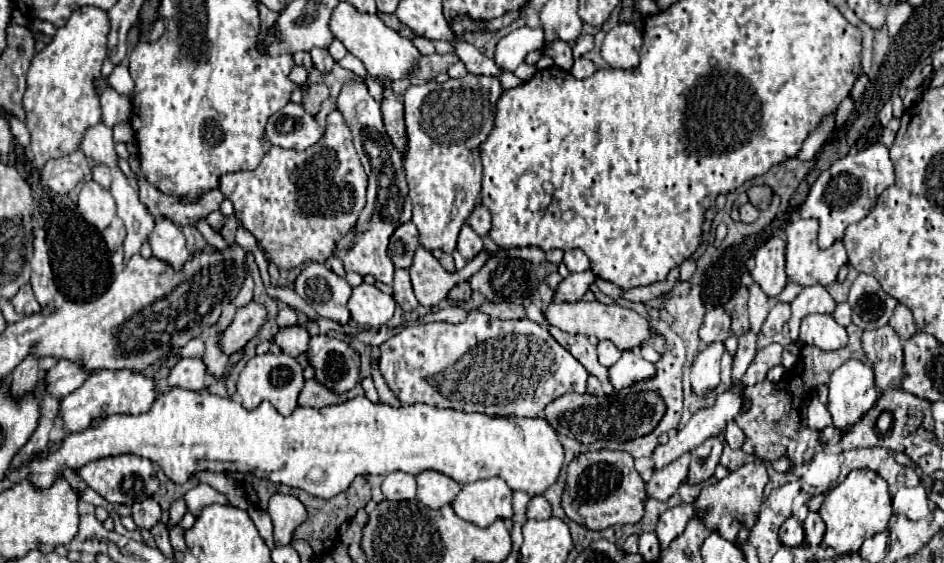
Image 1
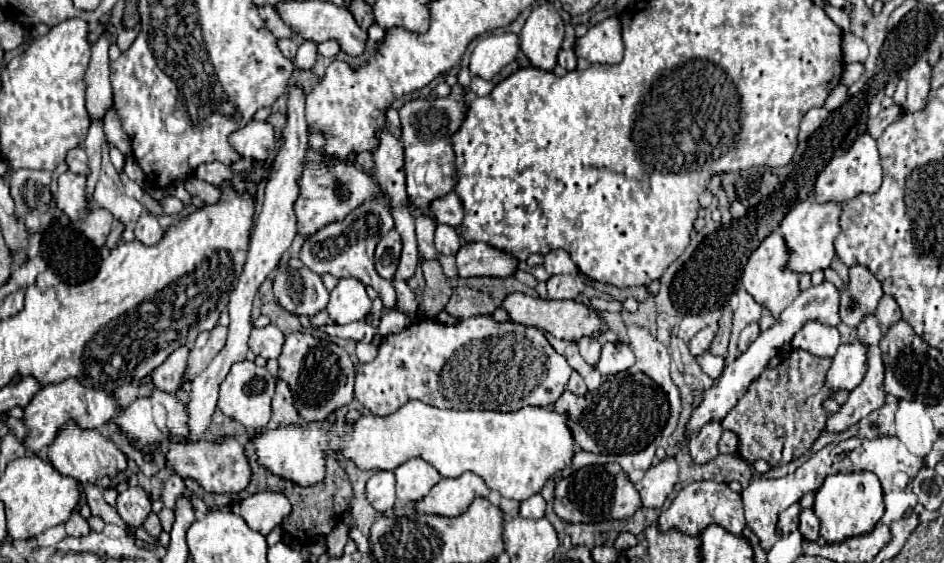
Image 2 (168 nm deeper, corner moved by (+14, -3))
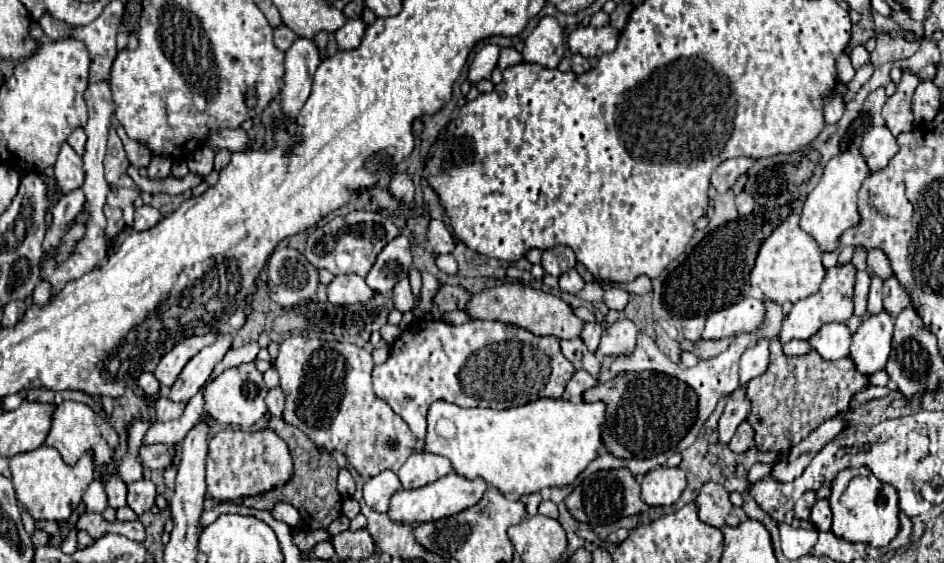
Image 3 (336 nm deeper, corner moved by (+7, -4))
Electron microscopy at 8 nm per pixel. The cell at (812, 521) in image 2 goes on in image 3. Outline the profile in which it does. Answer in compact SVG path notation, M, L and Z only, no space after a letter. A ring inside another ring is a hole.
M819 499L811 509L811 521L819 531L831 529L831 507L827 499Z

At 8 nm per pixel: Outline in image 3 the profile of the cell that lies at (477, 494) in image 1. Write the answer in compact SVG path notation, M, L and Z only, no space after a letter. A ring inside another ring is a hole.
M449 473L421 489L401 489L397 491L393 497L391 497L391 503L389 503L389 511L387 515L391 517L391 521L395 523L409 523L409 525L419 525L419 523L427 523L427 521L435 521L435 519L443 519L443 517L451 517L471 505L475 505L481 495L485 493L487 489L487 483L477 477L477 479L465 479L457 473Z

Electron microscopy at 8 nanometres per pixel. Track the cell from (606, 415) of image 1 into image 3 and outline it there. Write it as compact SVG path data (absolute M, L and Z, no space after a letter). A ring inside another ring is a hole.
M643 371L639 373L619 373L615 379L605 381L595 385L593 389L589 389L585 395L585 401L605 401L607 403L607 421L603 427L603 443L609 449L611 455L615 457L623 457L623 459L647 459L659 453L669 451L671 447L675 447L693 427L695 419L697 419L697 393L693 393L693 389L689 389L689 385L685 385L683 381L677 381L675 377L669 375L661 375L661 373L651 373L651 371Z

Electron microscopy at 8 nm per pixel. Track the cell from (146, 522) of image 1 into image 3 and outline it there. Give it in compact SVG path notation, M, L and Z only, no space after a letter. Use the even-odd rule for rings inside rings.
M139 479L129 483L127 505L137 513L143 515L155 505L155 485L149 479Z

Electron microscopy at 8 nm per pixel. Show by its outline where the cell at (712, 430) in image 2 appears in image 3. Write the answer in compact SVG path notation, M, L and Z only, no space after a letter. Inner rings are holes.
M739 387L737 391L731 393L727 405L725 405L725 411L719 419L719 441L721 443L729 443L729 439L733 437L735 429L747 419L751 411L751 403L745 395L745 389Z

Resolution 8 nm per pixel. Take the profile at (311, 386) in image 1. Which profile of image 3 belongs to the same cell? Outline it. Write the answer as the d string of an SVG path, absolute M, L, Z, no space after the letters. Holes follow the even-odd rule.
M279 387L269 389L269 393L267 393L267 397L265 397L265 405L267 405L267 409L269 409L269 413L271 413L273 417L281 417L283 405L285 405L285 393L283 393Z

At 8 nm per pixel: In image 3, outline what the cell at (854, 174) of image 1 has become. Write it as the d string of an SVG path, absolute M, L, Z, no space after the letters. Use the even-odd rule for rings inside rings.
M871 127L861 141L861 153L867 159L867 165L871 171L883 169L889 159L897 153L897 141L893 133L883 127Z

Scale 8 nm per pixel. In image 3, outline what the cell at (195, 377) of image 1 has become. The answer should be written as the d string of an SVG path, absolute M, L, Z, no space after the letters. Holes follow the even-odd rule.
M213 331L213 333L207 333L207 335L201 335L201 337L187 337L185 341L177 343L169 353L165 353L165 357L161 357L157 369L153 371L153 375L161 381L163 387L171 387L177 379L177 375L181 373L181 369L187 365L187 361L197 355L203 347L211 345L217 335L221 335L221 331Z

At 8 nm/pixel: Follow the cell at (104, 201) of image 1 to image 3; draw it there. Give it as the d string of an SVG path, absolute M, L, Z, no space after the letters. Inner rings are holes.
M69 143L61 145L53 169L55 169L55 179L63 189L63 193L69 193L83 185L83 163Z

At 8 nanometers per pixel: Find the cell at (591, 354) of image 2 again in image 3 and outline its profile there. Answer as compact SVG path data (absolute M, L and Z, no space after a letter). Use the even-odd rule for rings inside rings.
M585 323L583 331L581 331L581 339L585 341L585 345L587 345L587 349L589 349L591 353L597 351L601 333L603 333L603 325L601 325L601 323Z

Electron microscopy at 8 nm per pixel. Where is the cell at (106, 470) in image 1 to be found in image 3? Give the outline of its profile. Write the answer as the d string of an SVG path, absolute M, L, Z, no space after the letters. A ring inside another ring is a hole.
M61 401L59 405L55 405L53 421L51 421L49 435L45 437L45 445L59 449L65 463L69 465L73 465L85 451L93 449L97 463L103 465L113 459L113 453L119 441L117 441L117 433L113 431L113 427L99 413L95 413L89 405L77 403L77 401Z

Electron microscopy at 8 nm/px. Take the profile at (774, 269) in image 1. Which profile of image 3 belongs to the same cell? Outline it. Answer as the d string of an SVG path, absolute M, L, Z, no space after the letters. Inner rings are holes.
M791 213L761 245L757 253L755 267L751 271L751 285L759 287L767 299L783 305L785 301L799 301L803 297L809 297L817 293L821 287L821 281L825 277L825 267L821 261L821 249L817 241L807 235L799 227L799 215Z

